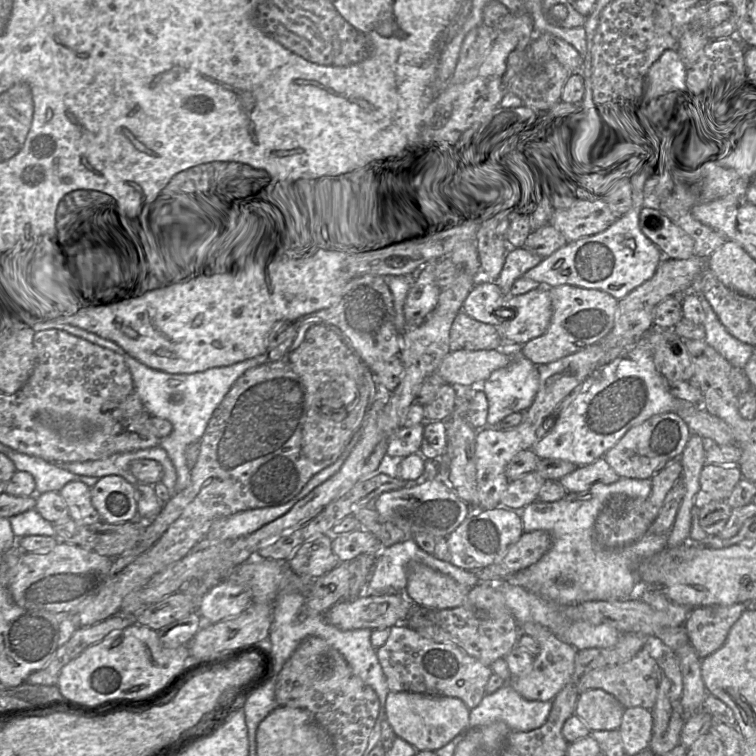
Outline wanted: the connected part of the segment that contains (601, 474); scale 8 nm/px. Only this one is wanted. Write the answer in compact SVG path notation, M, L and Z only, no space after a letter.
M604 458L593 463L579 466L571 473L558 480L567 493L579 493L595 484L612 484L620 479L619 475L608 465Z

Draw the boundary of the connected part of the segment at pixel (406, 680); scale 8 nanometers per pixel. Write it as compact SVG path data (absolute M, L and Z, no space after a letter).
M405 624L390 628L383 646L376 650L389 691L455 697L471 710L486 695L485 687L493 671L451 644L436 643L420 636Z

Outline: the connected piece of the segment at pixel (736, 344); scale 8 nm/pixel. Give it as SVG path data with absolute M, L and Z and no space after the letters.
M699 297L701 300L701 304L703 306L704 312L706 314L705 321L703 323L703 326L705 328L705 338L704 341L713 347L721 356L723 356L733 367L738 369L744 369L747 362L749 361L750 357L753 354L754 347L743 343L733 337L723 326L723 324L718 319L717 315L713 311L711 305L708 303L708 301L703 298Z

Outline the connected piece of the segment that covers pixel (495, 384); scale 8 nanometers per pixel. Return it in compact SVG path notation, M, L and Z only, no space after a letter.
M505 344L500 349L513 356L512 362L498 370L495 370L478 387L484 392L488 402L486 425L497 426L505 417L524 412L532 404L539 388L538 366L520 354L520 344Z

